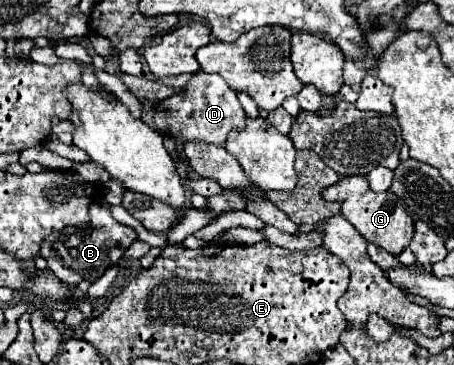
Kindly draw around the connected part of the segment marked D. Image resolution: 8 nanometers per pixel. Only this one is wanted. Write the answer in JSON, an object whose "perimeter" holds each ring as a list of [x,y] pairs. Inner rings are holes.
{"perimeter":[[[202,70],[192,74],[182,92],[172,94],[162,102],[164,104],[158,104],[158,108],[154,110],[156,132],[160,132],[162,136],[172,136],[182,144],[206,142],[222,146],[232,130],[242,130],[246,126],[246,112],[242,110],[236,92],[230,90],[228,84],[216,74],[206,74]]]}

